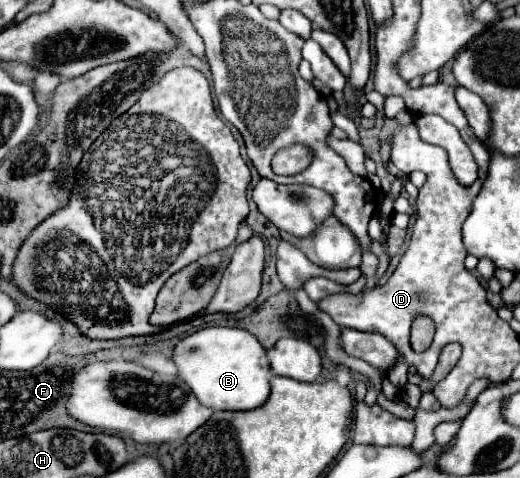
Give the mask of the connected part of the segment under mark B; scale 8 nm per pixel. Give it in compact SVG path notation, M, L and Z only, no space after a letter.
M204 328L186 336L174 348L178 374L196 398L214 410L254 410L270 396L270 360L258 338L242 328Z

